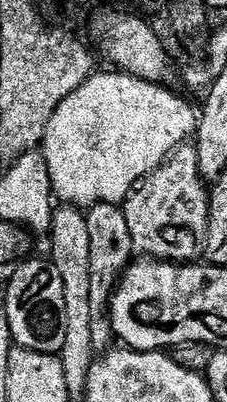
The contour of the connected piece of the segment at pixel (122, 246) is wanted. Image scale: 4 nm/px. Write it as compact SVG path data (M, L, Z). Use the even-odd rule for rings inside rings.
M102 202L86 211L89 224L89 264L91 265L91 303L93 304L93 348L97 352L106 352L113 346L113 329L109 317L111 296L120 278L133 261L135 249L133 236L129 236L129 223L125 221L122 205L114 202Z

